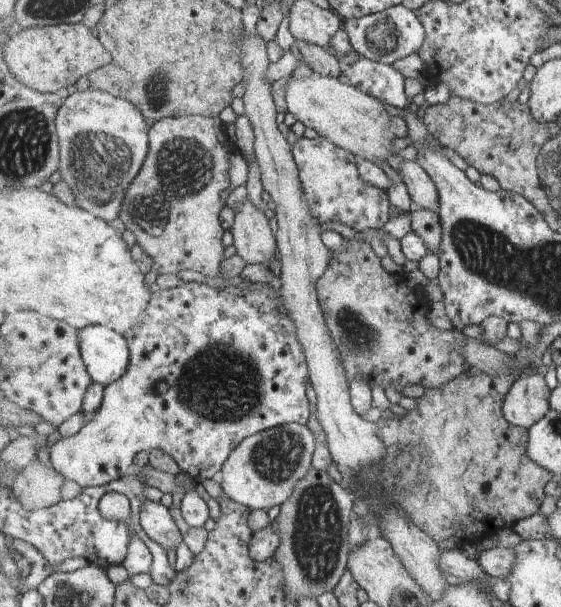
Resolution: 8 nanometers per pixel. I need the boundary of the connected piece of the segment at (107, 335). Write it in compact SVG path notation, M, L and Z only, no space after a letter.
M104 325L82 328L81 354L94 383L105 388L121 380L131 362L129 342L124 335Z

